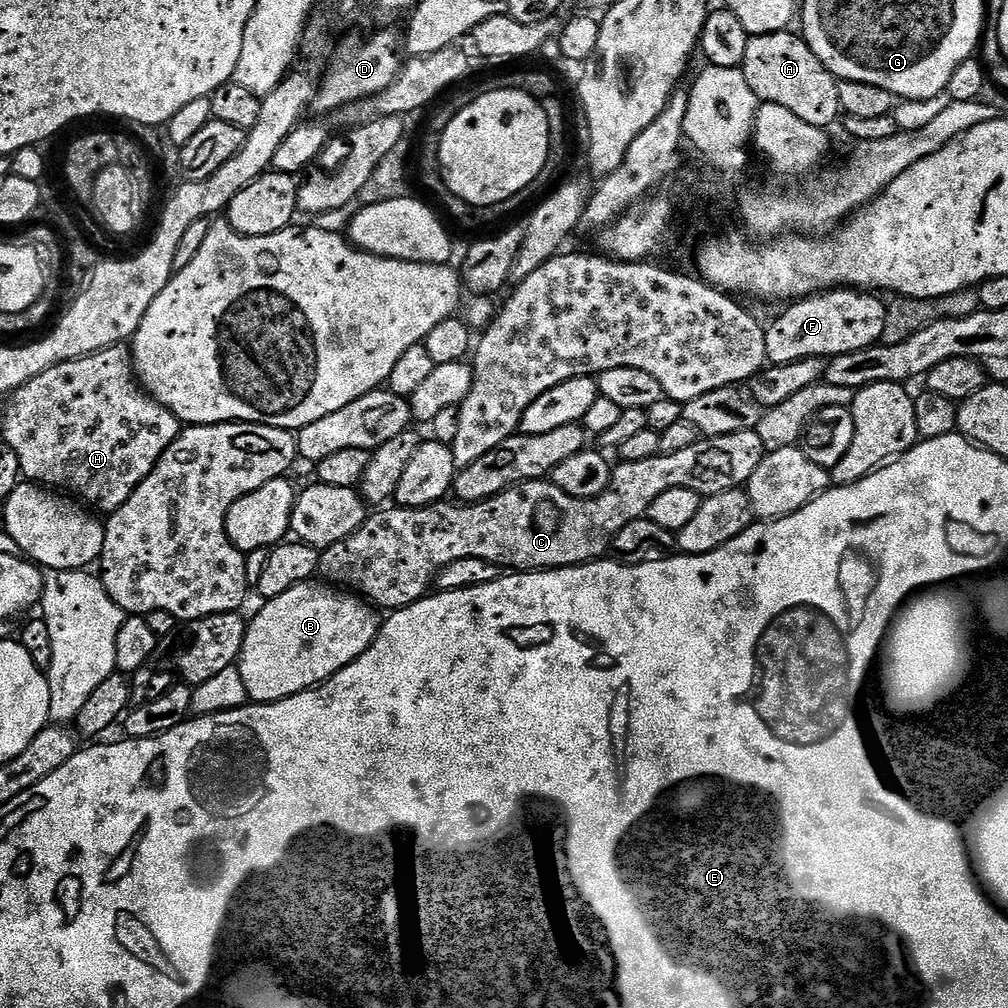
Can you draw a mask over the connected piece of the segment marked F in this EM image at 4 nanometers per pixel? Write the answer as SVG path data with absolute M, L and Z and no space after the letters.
M838 288L824 290L814 296L805 296L789 303L788 308L776 321L765 327L767 363L769 365L798 362L806 358L831 358L838 354L854 354L854 350L866 350L870 346L881 343L886 330L886 314L888 309L885 301L880 301L879 295L868 290L853 290Z

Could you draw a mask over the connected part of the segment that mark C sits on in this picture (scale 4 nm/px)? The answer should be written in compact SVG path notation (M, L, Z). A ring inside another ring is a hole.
M756 431L709 436L697 439L694 446L678 454L645 458L642 462L626 460L617 463L612 469L610 486L593 500L570 498L570 494L558 490L558 486L547 479L542 479L527 480L524 484L507 488L480 504L441 502L425 508L388 506L373 511L353 536L347 536L342 542L334 542L334 546L323 549L319 575L325 576L323 579L329 585L339 586L371 602L377 609L395 610L410 606L429 595L437 574L450 566L450 562L458 562L458 558L482 558L501 570L517 572L542 572L549 568L575 568L577 564L590 564L611 549L612 540L622 526L647 517L650 505L654 498L658 498L658 494L681 488L694 490L703 498L744 488L754 470L758 470L758 462L762 462L765 454L762 438L758 438Z

